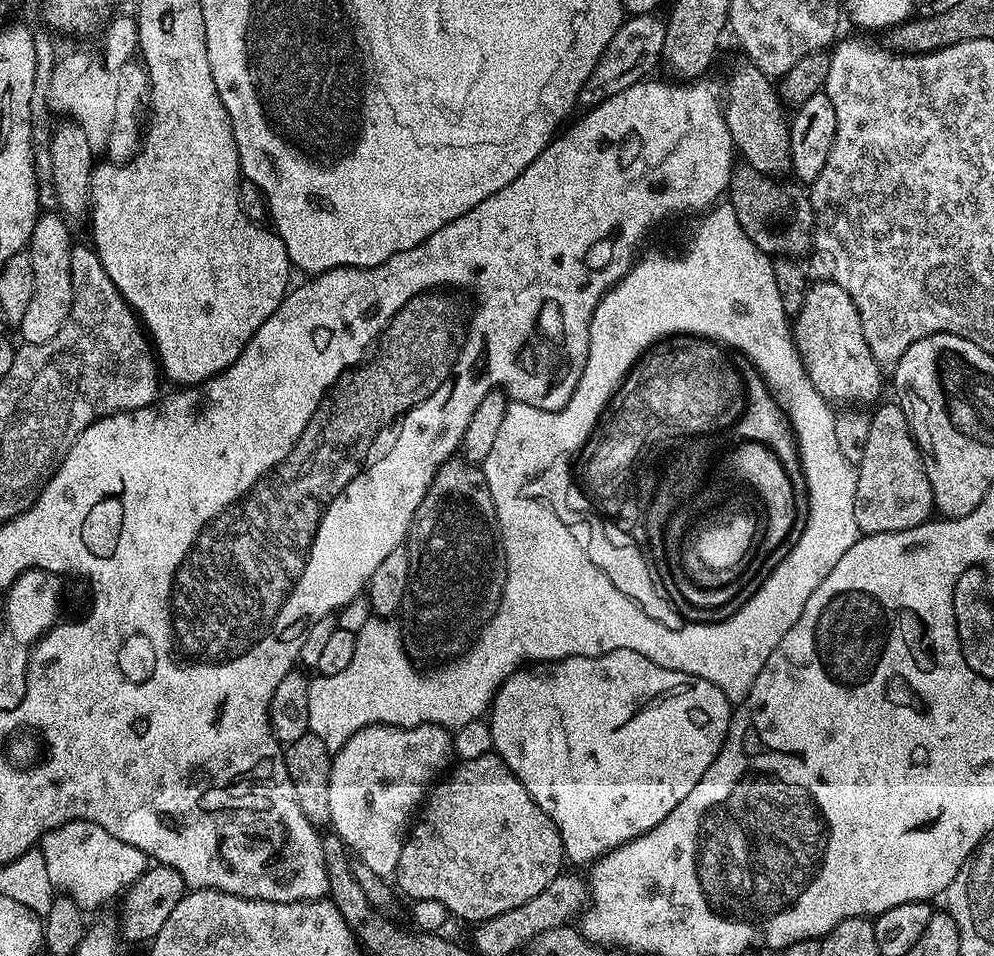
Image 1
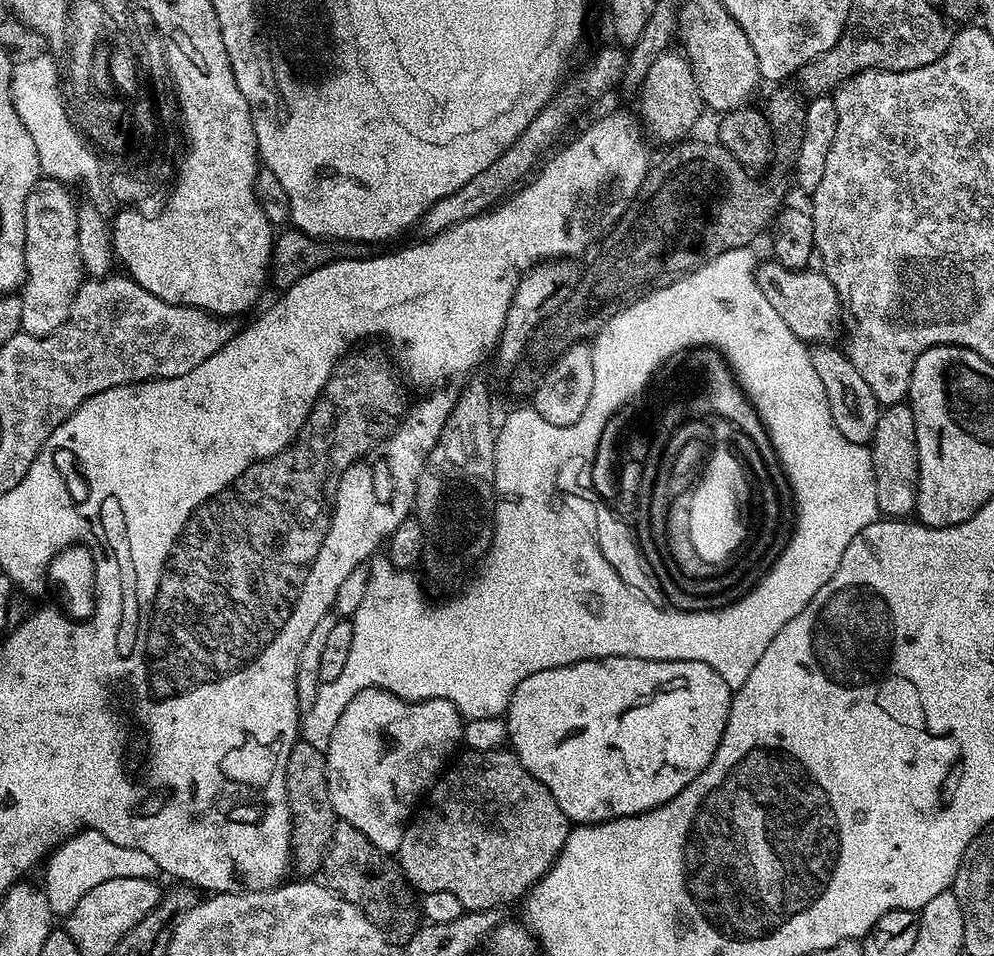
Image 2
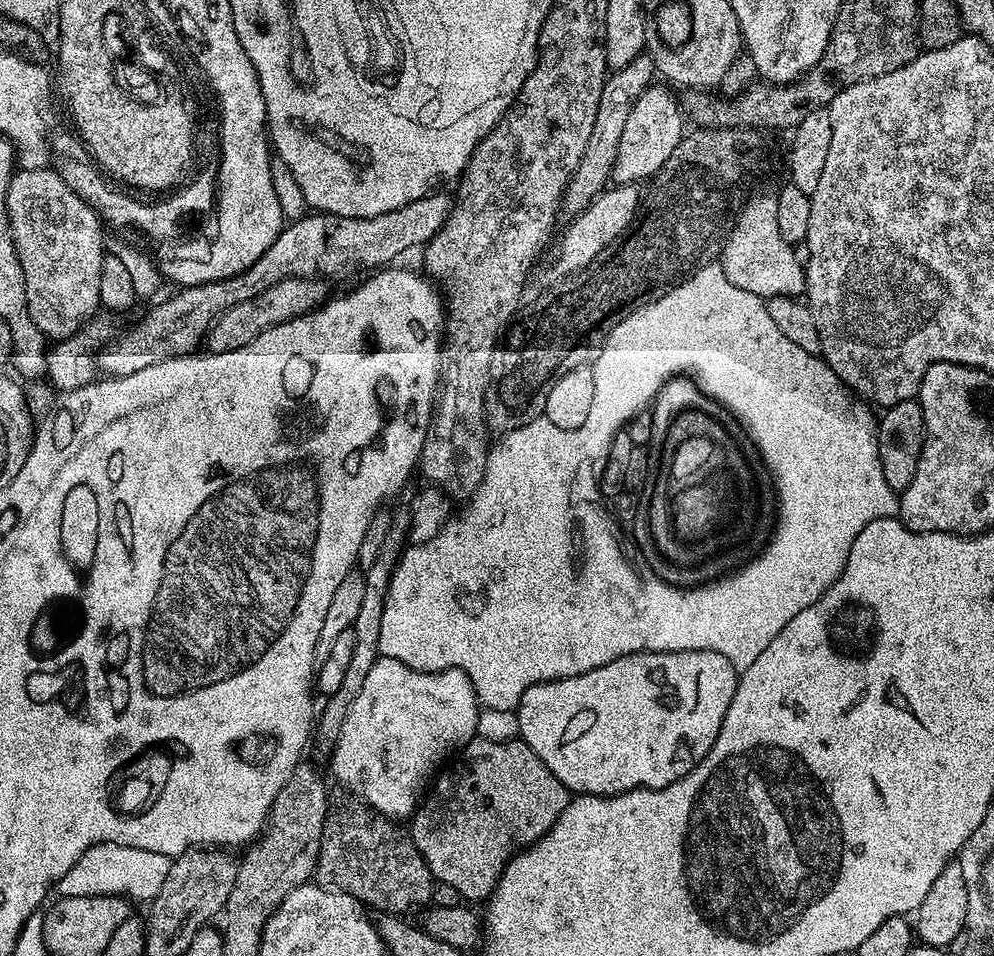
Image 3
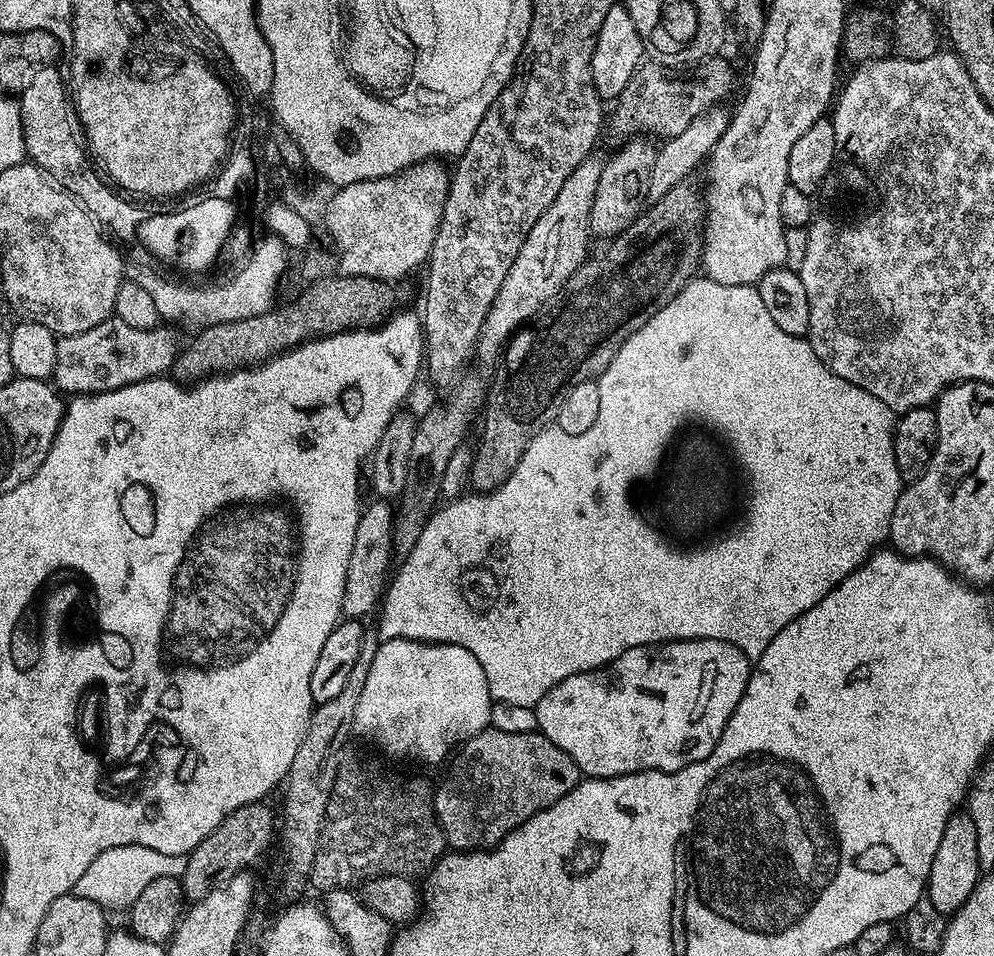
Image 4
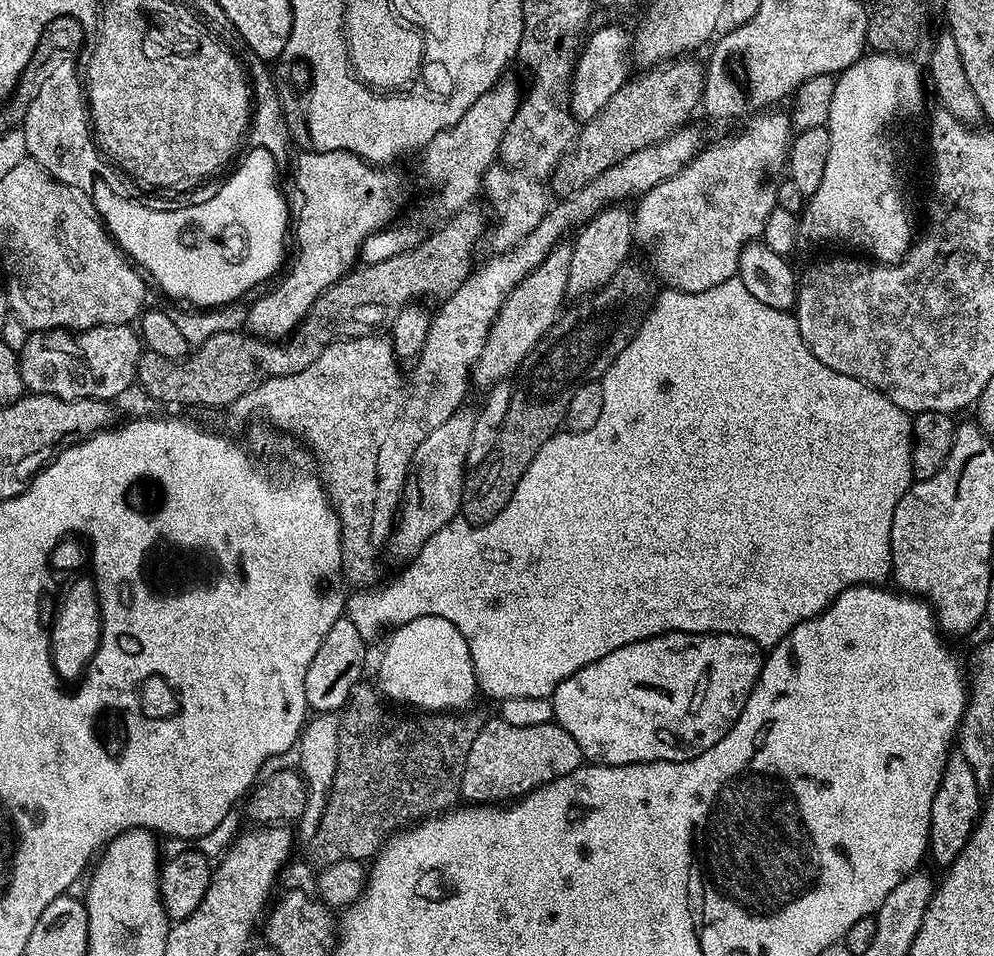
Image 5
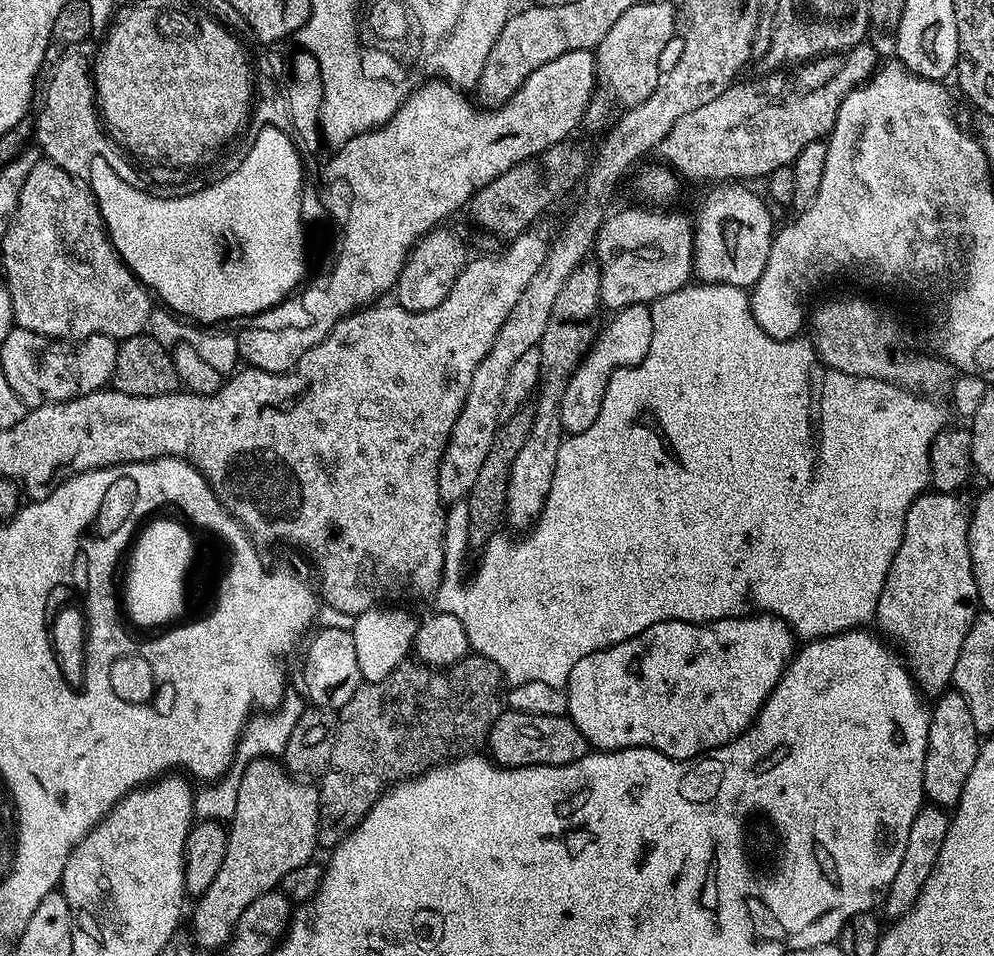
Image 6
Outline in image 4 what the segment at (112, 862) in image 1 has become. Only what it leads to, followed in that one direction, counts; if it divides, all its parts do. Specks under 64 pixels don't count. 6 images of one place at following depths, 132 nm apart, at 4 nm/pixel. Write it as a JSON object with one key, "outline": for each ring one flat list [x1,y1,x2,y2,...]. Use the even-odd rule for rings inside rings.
{"outline":[[114,846,110,850,102,850,90,867,82,873,82,878,74,882,72,892,78,898,90,898,90,902,98,902,98,906,105,910,111,908,131,909,134,902,138,902,138,894,154,882,154,878,177,878,184,875,187,856,162,854,158,850,150,850,150,846]]}

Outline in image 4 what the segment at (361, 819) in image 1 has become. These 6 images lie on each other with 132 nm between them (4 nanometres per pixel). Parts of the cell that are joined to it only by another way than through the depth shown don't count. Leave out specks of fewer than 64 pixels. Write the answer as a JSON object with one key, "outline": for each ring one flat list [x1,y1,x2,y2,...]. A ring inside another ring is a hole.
{"outline":[[402,638,380,640,376,645,374,662,370,662,366,687,362,689,358,707,354,709,352,726,357,737,360,735,369,740,388,756,417,760,420,764,440,764,467,740,489,727,493,703,490,686,486,686,486,674,482,674,478,658,474,658,470,650,457,644,424,644,421,640]]}

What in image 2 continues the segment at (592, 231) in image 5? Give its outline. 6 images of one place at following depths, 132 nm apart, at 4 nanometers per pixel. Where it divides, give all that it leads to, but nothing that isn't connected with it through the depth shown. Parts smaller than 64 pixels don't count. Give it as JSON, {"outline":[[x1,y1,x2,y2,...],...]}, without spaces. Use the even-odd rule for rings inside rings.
{"outline":[[669,50,658,54,654,66,646,70,646,78,640,84,638,95,640,95,638,116,647,135,653,141,661,140,662,143,668,144,667,146,683,141,689,135,687,132,695,126,700,112,705,111,704,100,700,96,698,82,694,78,694,70,680,50]]}

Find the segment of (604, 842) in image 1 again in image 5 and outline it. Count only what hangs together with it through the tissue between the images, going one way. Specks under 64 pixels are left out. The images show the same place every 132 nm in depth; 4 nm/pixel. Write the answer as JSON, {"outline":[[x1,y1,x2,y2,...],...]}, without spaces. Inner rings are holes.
{"outline":[[664,632,660,636,651,636,638,642,630,642,626,646,618,646,618,650,610,650,606,658,598,658,590,666,582,666,570,678,561,682,551,694,552,719,574,742,578,742,578,750,582,750,585,761,593,764,609,764,622,766,623,764,645,764,646,762,682,762,710,750,722,737,724,737,738,722,742,710,746,706,746,698,750,698,752,688,760,673,762,663,762,649,754,641,745,636,735,636,725,632]]}

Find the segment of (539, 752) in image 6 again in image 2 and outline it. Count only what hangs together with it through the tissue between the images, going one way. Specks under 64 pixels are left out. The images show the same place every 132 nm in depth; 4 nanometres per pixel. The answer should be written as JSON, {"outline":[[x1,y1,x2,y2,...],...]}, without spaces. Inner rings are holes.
{"outline":[[499,748,489,752,465,751,463,755,464,757,460,761,457,759,432,785,426,799,423,801,423,804,425,803,424,809,422,809,422,804,419,811,409,819,402,834,402,842,398,853,398,867,403,879,411,887,413,884,420,891,420,894,427,894,432,891,445,891,454,894,461,902,461,906,469,912,486,910,487,908,500,908,505,906,504,904,510,903,511,900,517,899,516,901,519,901,527,896,528,889,534,887,548,873,550,866,560,857,560,851,570,831,570,822,566,818,566,814,562,814,558,802,554,802,554,794,550,794,550,790,546,790,546,786,542,786,542,782,538,782,538,778,534,778,534,774,530,774,530,770,526,770,526,766,522,766,522,762,516,757,515,752]]}

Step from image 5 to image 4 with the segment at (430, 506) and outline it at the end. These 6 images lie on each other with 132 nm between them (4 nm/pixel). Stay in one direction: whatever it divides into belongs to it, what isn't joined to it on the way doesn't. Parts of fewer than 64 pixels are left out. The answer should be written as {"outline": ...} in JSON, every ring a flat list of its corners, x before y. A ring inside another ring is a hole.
{"outline":[[372,502,369,508,367,505,360,513,358,530,354,530,354,550,350,554,350,562,346,570,346,590,342,594,342,613,345,617,364,618,367,612,375,613,385,595,386,585,390,580,390,569,394,564,393,519,393,509,384,502]]}

